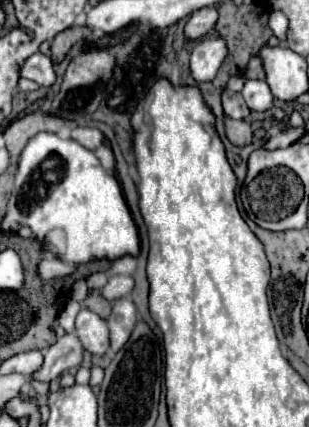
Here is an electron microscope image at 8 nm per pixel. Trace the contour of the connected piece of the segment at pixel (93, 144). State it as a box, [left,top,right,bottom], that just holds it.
[71,127,103,151]

